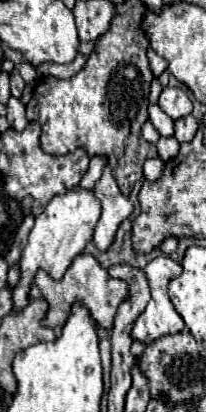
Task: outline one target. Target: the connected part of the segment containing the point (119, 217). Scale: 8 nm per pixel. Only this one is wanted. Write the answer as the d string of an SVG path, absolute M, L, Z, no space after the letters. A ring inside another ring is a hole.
M109 166L103 168L103 176L95 182L93 192L97 192L97 198L101 200L101 218L95 226L93 244L103 252L111 246L119 224L133 212L133 204L119 192Z

